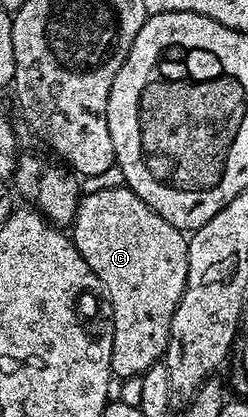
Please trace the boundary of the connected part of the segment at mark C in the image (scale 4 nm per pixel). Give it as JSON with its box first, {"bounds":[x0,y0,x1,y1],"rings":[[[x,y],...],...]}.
{"bounds":[69,187,188,380],"rings":[[[130,187],[103,189],[101,192],[84,194],[79,200],[73,226],[69,234],[76,249],[85,257],[89,269],[101,281],[103,293],[111,302],[113,325],[113,349],[111,350],[111,373],[120,380],[143,372],[162,360],[169,341],[169,329],[173,313],[183,296],[187,280],[188,236],[169,221],[165,221],[152,207],[145,205]]]}

